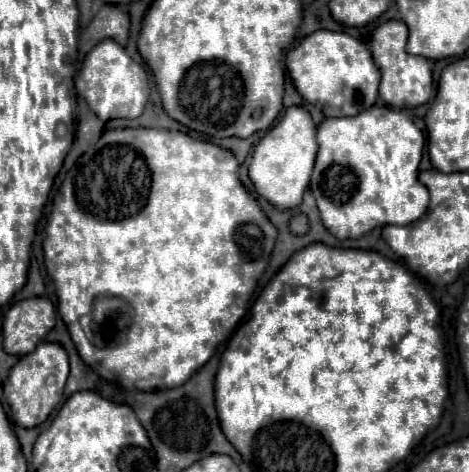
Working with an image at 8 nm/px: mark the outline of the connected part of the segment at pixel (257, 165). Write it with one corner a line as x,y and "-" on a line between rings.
301,105
289,107
285,115
277,121
277,125
267,131
267,135
257,143
253,151
253,159
249,163
249,177
255,183
257,193
269,199
277,209
297,207
301,203
303,191
309,185
315,153
317,153
315,123
309,111

